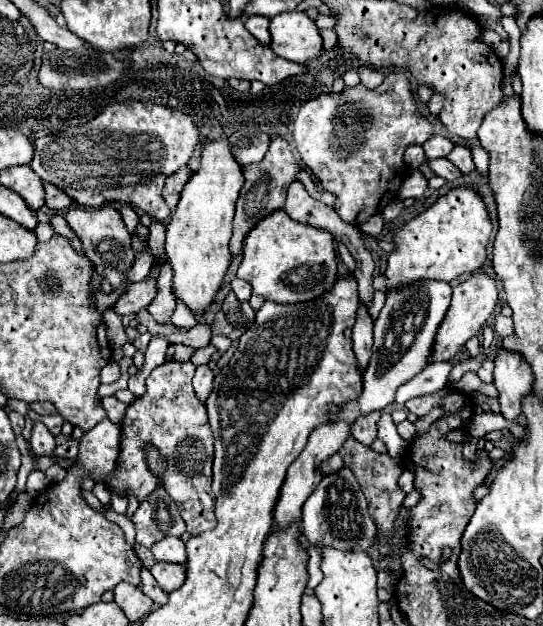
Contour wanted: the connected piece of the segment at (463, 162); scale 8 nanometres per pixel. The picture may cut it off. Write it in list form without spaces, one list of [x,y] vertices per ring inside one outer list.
[[[454,146],[452,152],[446,156],[460,172],[470,172],[474,170],[474,162],[472,162],[472,154],[468,148],[464,146]]]

